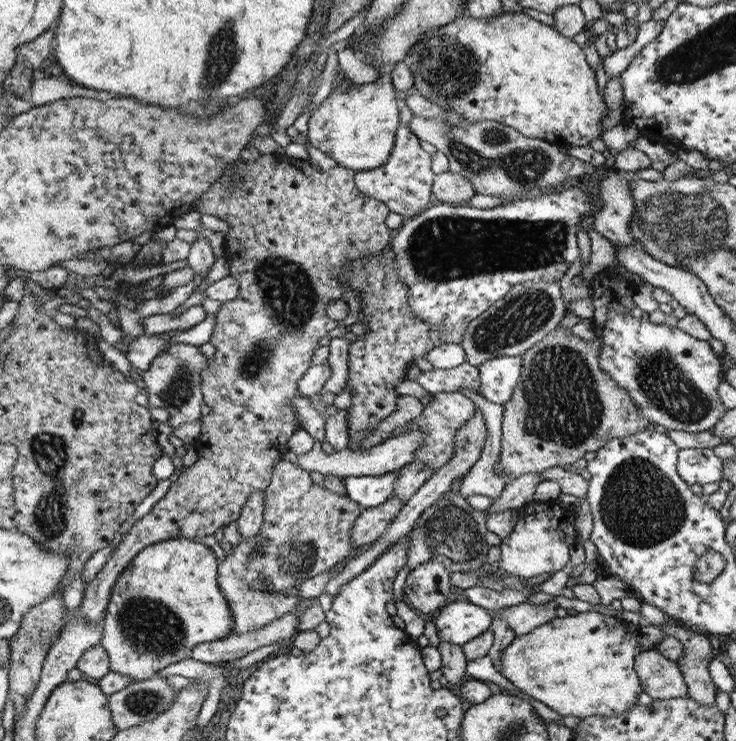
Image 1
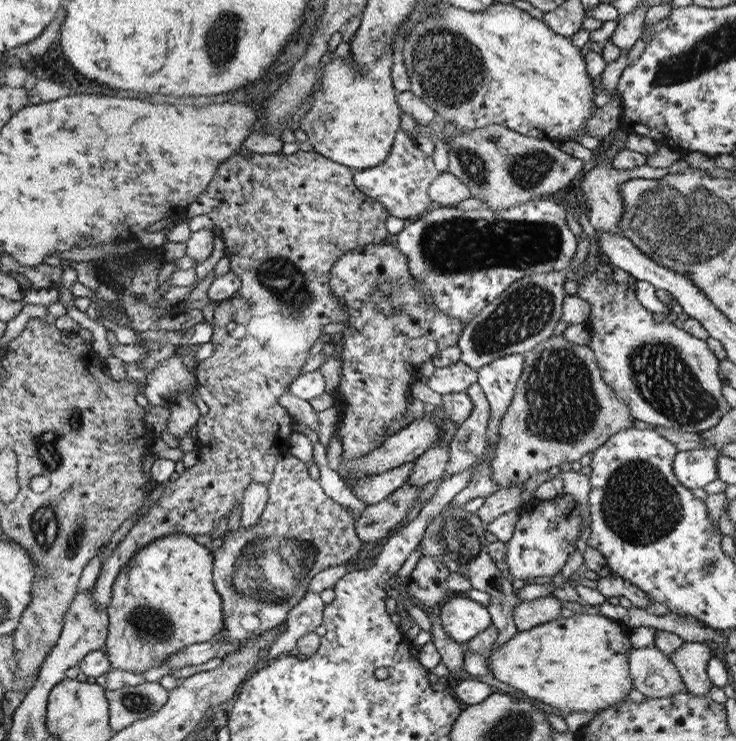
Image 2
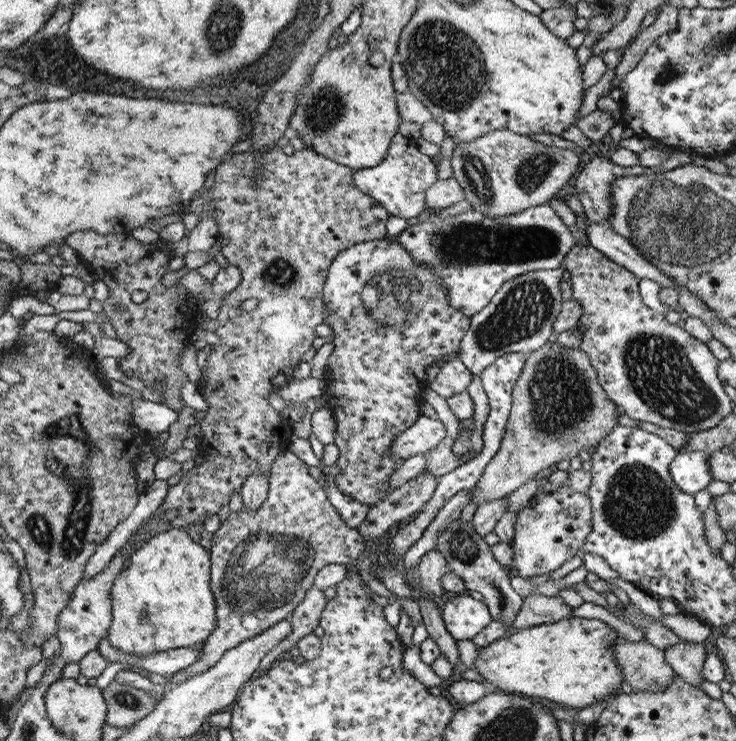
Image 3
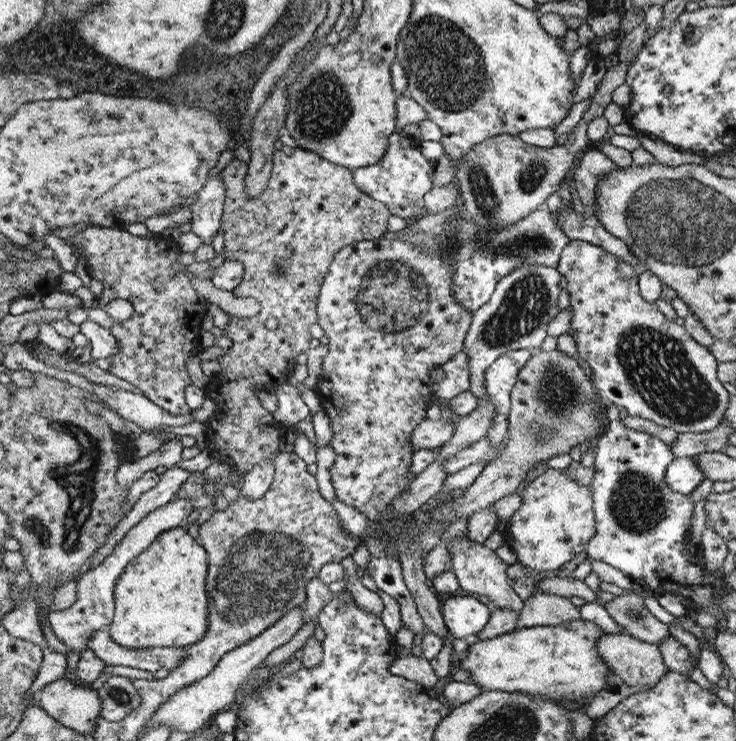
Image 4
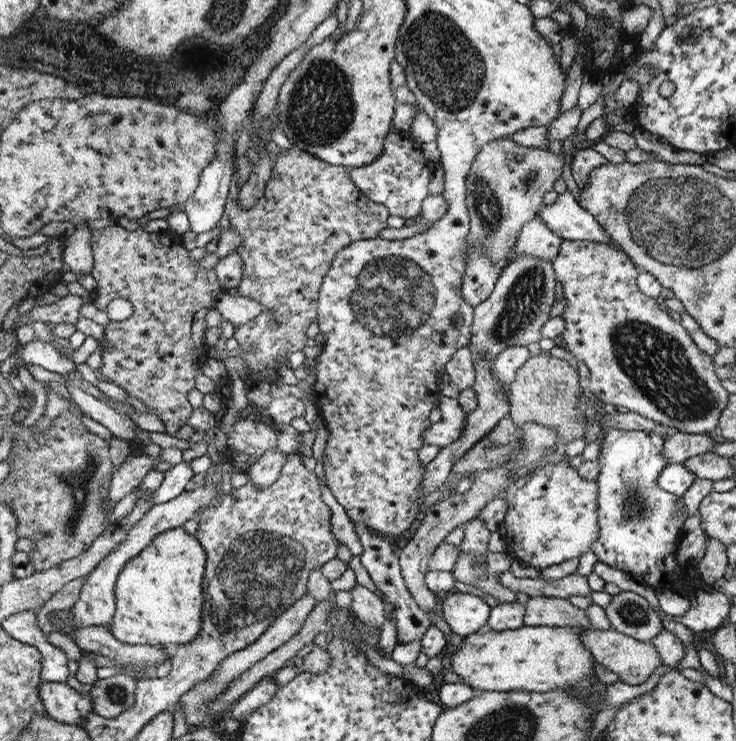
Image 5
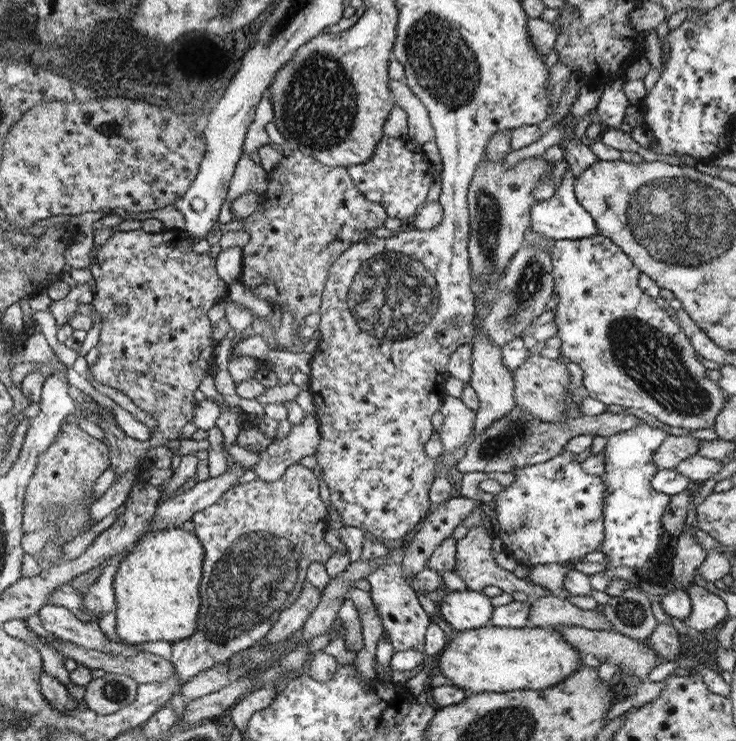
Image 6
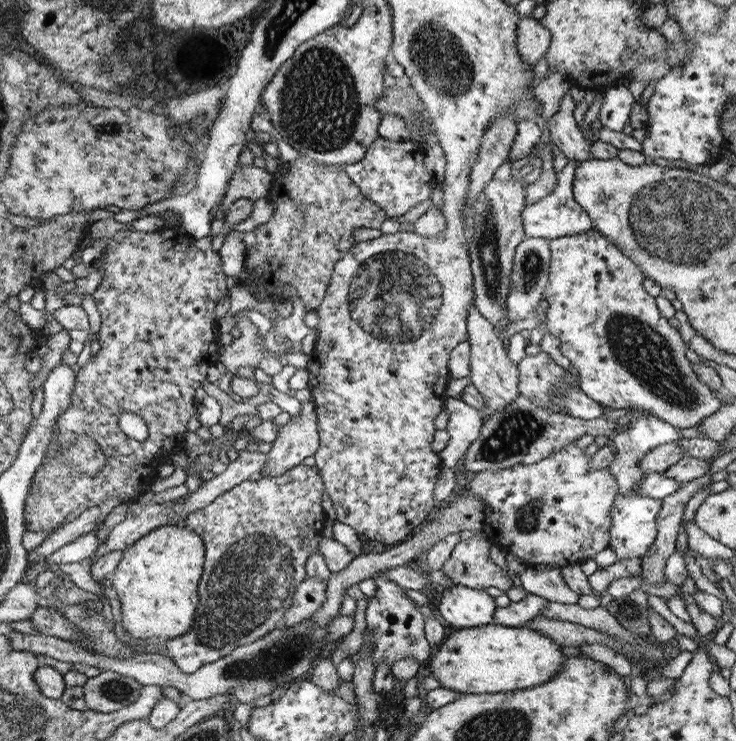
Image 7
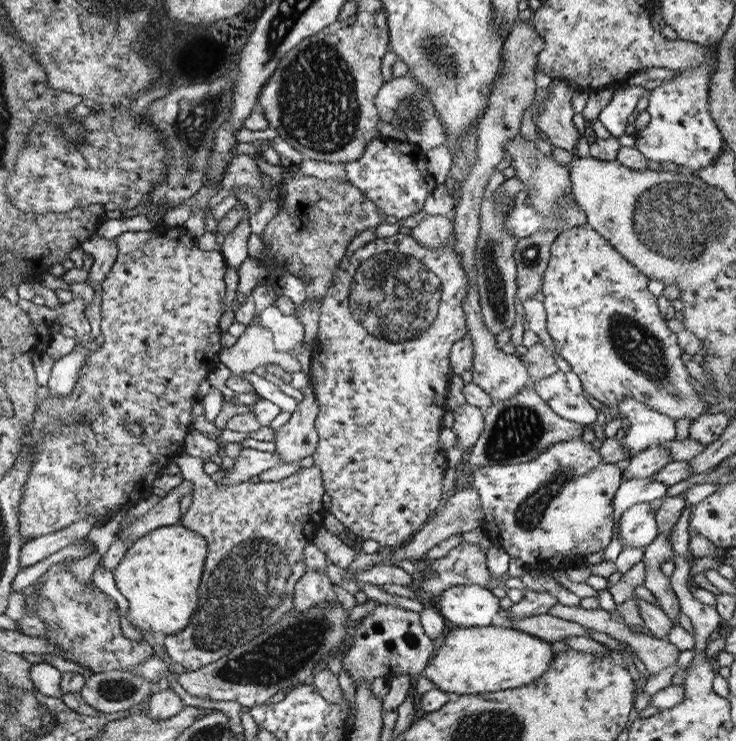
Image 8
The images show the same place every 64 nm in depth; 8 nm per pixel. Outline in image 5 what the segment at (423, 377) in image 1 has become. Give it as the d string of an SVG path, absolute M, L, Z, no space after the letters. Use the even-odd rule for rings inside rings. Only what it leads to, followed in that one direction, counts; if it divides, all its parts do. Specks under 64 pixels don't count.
M468 345L459 348L452 355L444 368L450 381L441 385L441 395L458 399L461 390L471 388L475 381L474 360L474 354Z

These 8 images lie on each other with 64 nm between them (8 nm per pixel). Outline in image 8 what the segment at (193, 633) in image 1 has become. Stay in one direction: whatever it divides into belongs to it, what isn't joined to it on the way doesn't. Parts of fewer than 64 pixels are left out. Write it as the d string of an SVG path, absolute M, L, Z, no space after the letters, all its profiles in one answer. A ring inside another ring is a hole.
M182 524L161 526L132 542L112 574L116 580L116 587L128 600L126 617L135 630L148 632L160 638L184 630L199 604L199 585L204 573L206 557L205 538L195 531L188 530Z

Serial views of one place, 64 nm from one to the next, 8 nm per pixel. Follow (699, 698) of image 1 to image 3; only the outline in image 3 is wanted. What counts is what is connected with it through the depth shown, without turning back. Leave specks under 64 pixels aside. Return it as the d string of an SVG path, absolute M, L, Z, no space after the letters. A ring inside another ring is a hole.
M686 641L670 646L663 651L666 663L673 669L676 675L681 676L688 684L700 688L703 676L704 660L706 660L706 648L703 643L689 644Z

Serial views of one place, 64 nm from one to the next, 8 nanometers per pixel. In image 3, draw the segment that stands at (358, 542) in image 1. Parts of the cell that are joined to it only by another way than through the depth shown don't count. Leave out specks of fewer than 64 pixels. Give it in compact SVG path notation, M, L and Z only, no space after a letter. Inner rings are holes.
M420 473L392 490L384 499L365 509L366 518L358 532L367 540L378 538L394 524L418 512L436 492L438 477L430 473Z

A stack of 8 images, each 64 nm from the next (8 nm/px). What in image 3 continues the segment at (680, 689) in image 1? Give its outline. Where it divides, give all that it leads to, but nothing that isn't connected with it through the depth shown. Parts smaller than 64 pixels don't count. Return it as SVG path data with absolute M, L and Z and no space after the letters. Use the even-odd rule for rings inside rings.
M620 639L614 646L614 657L623 672L623 680L638 692L663 691L676 676L674 669L666 663L664 652L648 642L628 642Z

